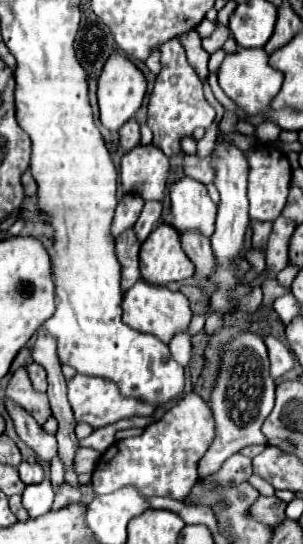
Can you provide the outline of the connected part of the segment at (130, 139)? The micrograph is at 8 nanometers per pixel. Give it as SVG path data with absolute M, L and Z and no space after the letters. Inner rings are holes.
M134 118L128 120L126 126L122 126L118 134L120 134L120 144L122 144L122 148L126 152L140 144L140 126L138 126L138 122Z

